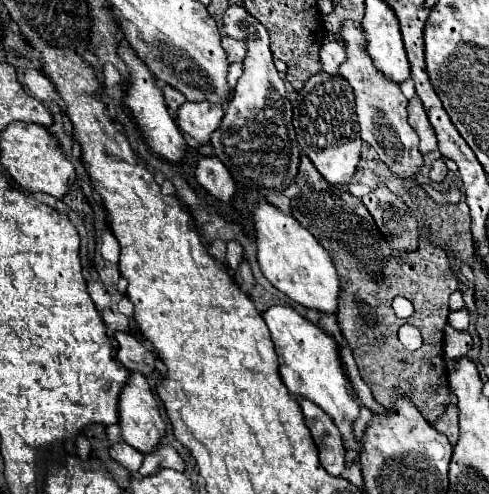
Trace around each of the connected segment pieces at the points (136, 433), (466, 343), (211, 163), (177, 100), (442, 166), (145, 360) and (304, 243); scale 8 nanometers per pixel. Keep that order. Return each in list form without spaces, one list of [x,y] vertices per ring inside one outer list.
[[[132,372],[128,382],[122,386],[120,390],[120,402],[118,402],[118,422],[122,428],[122,438],[126,444],[134,446],[136,450],[140,450],[142,454],[152,452],[164,438],[164,422],[160,418],[158,412],[158,404],[156,398],[150,390],[150,386],[146,384],[146,378],[138,372]]]
[[[450,324],[446,326],[444,334],[444,356],[446,358],[460,358],[464,356],[472,346],[472,336],[468,330],[454,330]]]
[[[200,156],[196,164],[196,180],[222,202],[228,202],[234,194],[234,180],[216,156]]]
[[[164,86],[164,98],[166,98],[166,104],[168,104],[168,108],[172,110],[172,112],[176,112],[180,106],[182,106],[182,102],[186,100],[184,98],[184,94],[182,92],[178,92],[178,90],[174,90],[172,86]]]
[[[442,158],[434,160],[434,164],[432,164],[432,170],[430,170],[430,180],[432,180],[432,182],[442,182],[446,176],[448,176],[446,162],[444,162]]]
[[[114,332],[114,338],[118,342],[118,354],[116,358],[128,368],[138,370],[142,374],[150,374],[154,370],[154,352],[144,348],[132,334],[128,332]]]
[[[260,202],[254,210],[254,228],[258,262],[264,276],[294,302],[320,314],[336,314],[342,296],[342,280],[338,278],[338,270],[326,248],[320,246],[306,228],[298,226],[292,216],[268,202]]]

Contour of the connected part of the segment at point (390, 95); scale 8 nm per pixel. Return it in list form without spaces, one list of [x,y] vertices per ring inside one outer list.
[[[344,20],[338,36],[346,48],[346,60],[340,64],[340,76],[348,80],[356,94],[356,114],[362,140],[366,140],[378,152],[380,160],[388,164],[392,174],[400,178],[414,176],[422,166],[422,156],[418,152],[418,134],[406,120],[408,98],[402,94],[396,82],[390,82],[374,66],[374,62],[370,62],[370,54],[366,54],[366,32],[362,32],[360,26],[356,26],[352,20]]]

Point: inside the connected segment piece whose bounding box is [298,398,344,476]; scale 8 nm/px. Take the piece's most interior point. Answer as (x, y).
(326, 437)

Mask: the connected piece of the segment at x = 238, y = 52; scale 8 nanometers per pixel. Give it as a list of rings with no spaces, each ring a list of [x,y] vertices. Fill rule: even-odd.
[[[222,36],[222,48],[224,48],[230,64],[232,62],[240,62],[244,58],[244,54],[246,54],[246,50],[244,50],[246,46],[242,42],[238,42],[238,40],[228,38],[228,36]]]

